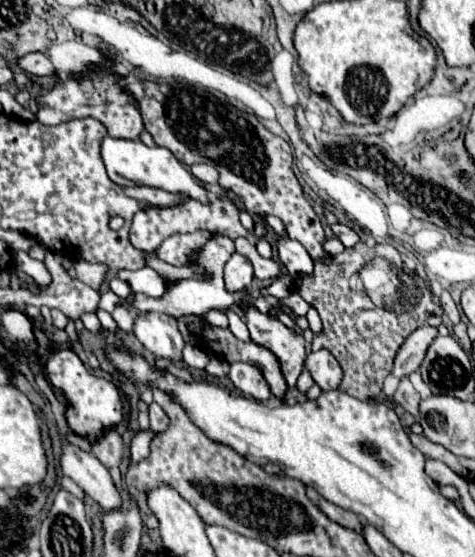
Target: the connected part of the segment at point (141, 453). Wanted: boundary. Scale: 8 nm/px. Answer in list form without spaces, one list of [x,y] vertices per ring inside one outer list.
[[[142,430],[130,444],[130,466],[142,462],[150,454],[150,438],[154,436],[152,430]]]

